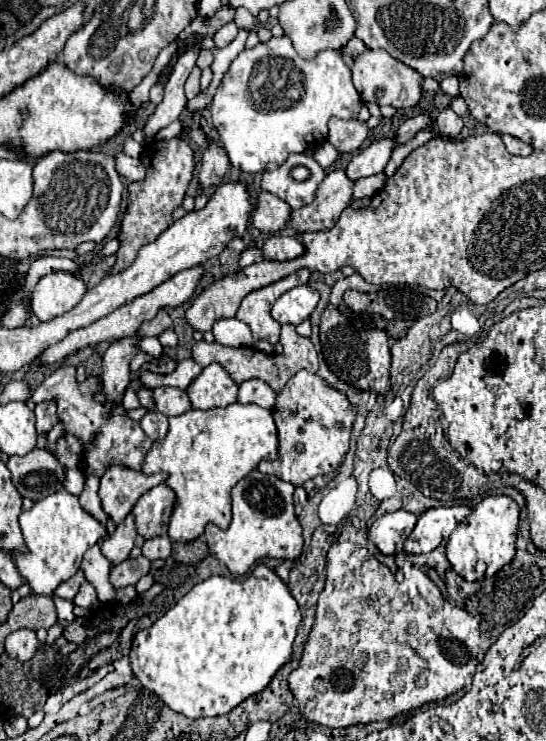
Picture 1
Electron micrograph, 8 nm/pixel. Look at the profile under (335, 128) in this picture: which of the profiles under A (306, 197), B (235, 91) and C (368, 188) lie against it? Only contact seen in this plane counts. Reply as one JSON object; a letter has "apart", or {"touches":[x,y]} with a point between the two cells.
{"A":"apart","B":{"touches":[337,117]},"C":"apart"}

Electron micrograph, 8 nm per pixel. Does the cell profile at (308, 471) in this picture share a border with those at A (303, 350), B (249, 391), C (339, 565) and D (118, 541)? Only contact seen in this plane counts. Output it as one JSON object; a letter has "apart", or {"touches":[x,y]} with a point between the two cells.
{"A":{"touches":[294,375]},"B":{"touches":[274,400]},"C":"apart","D":"apart"}

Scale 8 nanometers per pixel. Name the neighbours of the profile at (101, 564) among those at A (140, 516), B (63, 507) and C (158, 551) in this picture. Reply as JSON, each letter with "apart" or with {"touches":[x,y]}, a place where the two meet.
{"A":"apart","B":{"touches":[85,552]},"C":"apart"}

